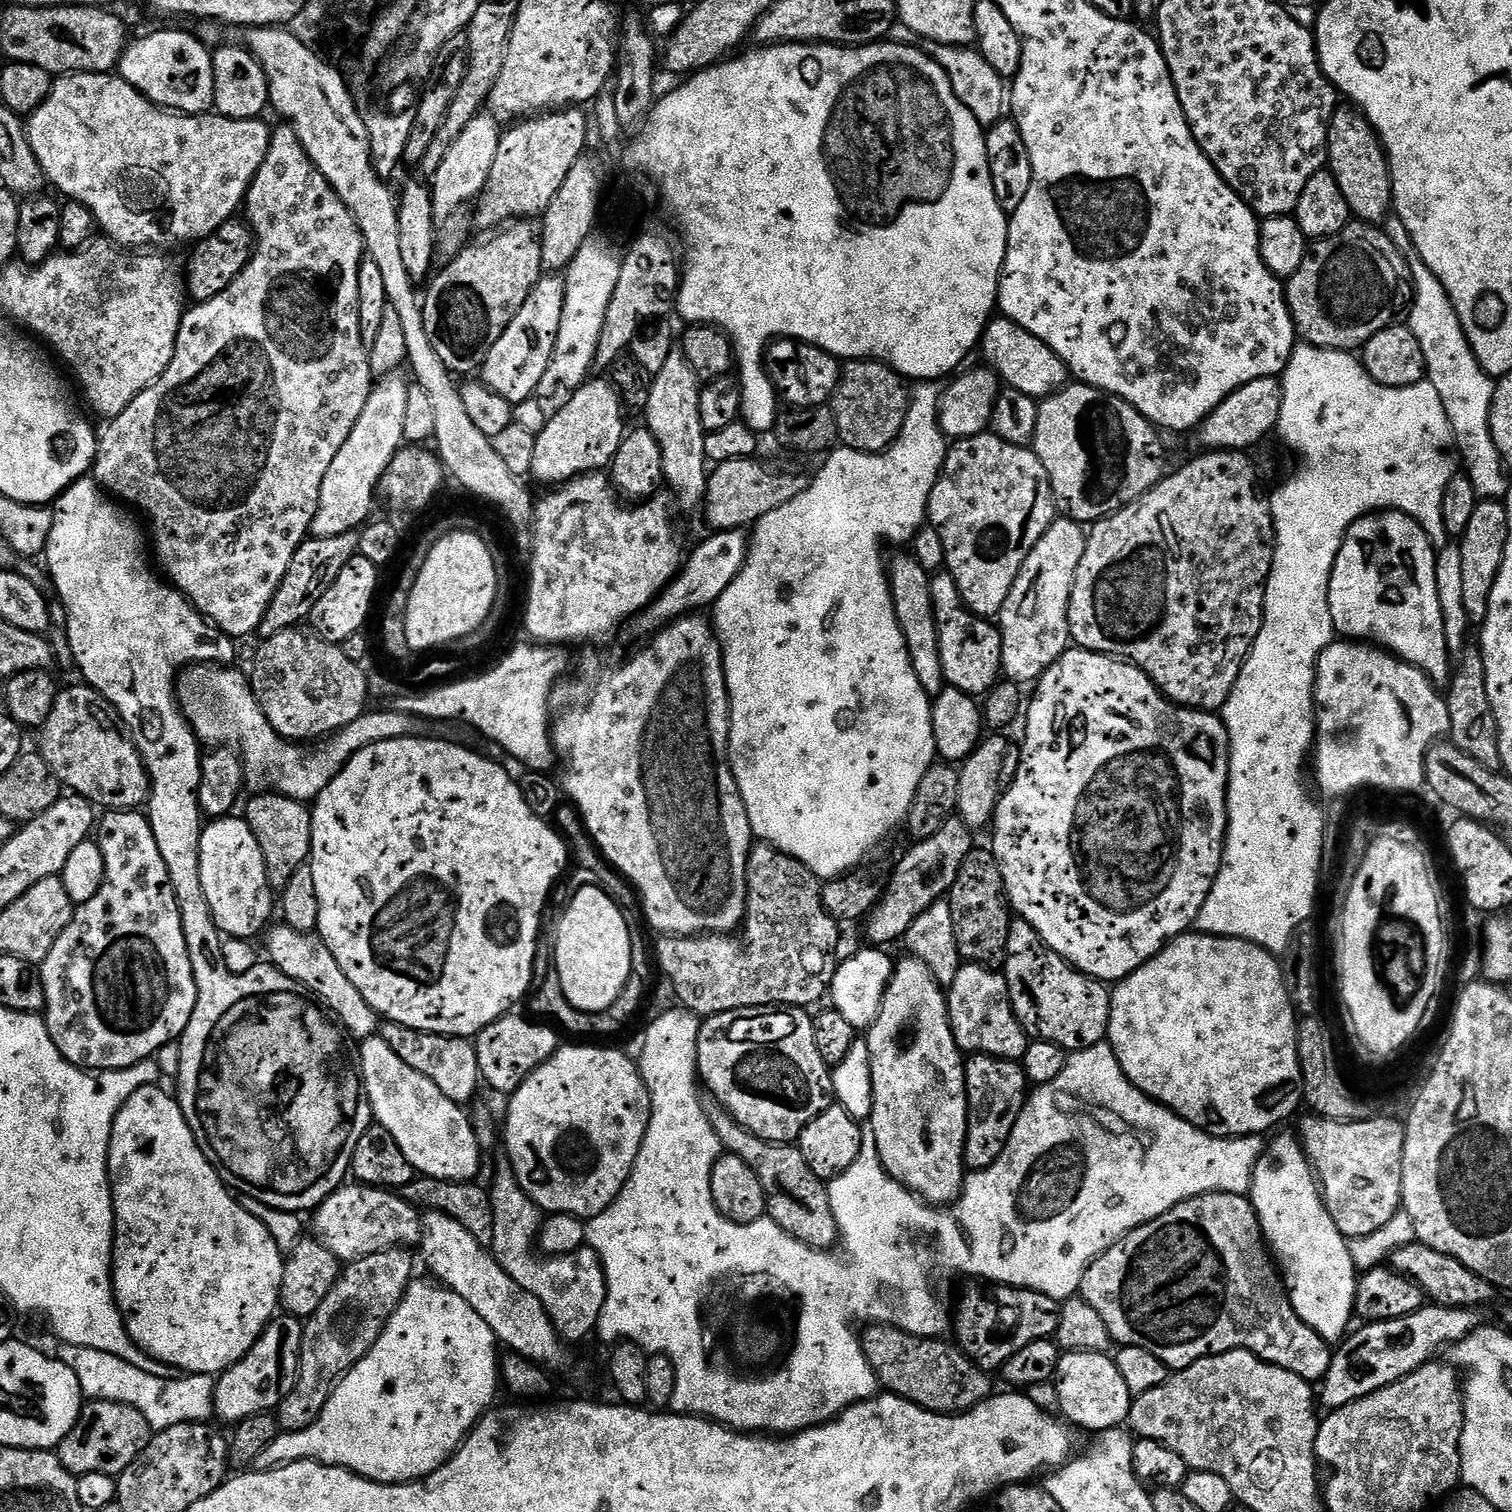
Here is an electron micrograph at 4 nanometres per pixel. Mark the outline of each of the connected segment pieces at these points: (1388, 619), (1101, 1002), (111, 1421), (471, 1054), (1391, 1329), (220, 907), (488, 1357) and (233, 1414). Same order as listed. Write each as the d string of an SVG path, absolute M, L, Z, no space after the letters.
M1381 510L1356 520L1345 534L1328 587L1330 618L1333 629L1352 642L1371 642L1399 659L1413 664L1428 675L1437 686L1449 683L1454 664L1446 646L1446 630L1442 626L1442 606L1438 606L1438 585L1434 583L1437 549L1424 533L1424 527L1405 512Z
M1013 919L1002 974L1008 983L1014 1014L1032 1040L1054 1042L1071 1054L1101 1043L1107 1037L1112 1009L1109 989L1050 950L1030 922Z
M91 1400L81 1407L78 1422L61 1442L58 1455L62 1466L79 1478L86 1474L106 1474L119 1477L146 1450L154 1431L146 1418L133 1405L122 1402Z
M391 1022L383 1025L382 1039L388 1043L390 1050L394 1050L394 1054L398 1054L398 1058L402 1058L402 1062L406 1062L406 1066L430 1078L430 1082L434 1082L434 1086L438 1086L438 1090L450 1098L450 1102L461 1106L471 1105L476 1091L482 1088L476 1045L471 1039L419 1032Z
M1428 1302L1423 1308L1414 1310L1414 1314L1365 1323L1360 1326L1364 1328L1356 1333L1353 1331L1333 1351L1330 1370L1318 1388L1319 1403L1323 1407L1325 1404L1325 1409L1335 1410L1406 1378L1423 1364L1439 1357L1436 1355L1444 1347L1447 1349L1465 1340L1481 1323L1480 1315L1471 1308L1444 1308Z
M229 814L216 818L212 824L200 833L200 873L202 874L202 890L206 890L206 902L212 911L212 921L225 937L234 940L252 940L269 927L268 919L274 912L274 889L268 884L266 866L262 858L262 850L258 846L258 838L250 830L248 821Z
M413 1279L404 1291L404 1297L394 1314L386 1322L378 1342L366 1354L366 1358L359 1360L353 1368L348 1369L332 1389L330 1398L324 1407L324 1413L318 1414L318 1418L309 1426L297 1432L284 1432L262 1454L258 1454L254 1465L255 1471L267 1472L269 1468L279 1468L282 1464L293 1464L296 1460L317 1460L319 1464L332 1464L335 1468L349 1468L359 1476L365 1476L367 1480L373 1480L379 1484L407 1484L410 1480L421 1480L423 1476L429 1476L434 1470L438 1470L453 1454L460 1449L468 1433L480 1422L481 1416L485 1415L493 1407L492 1399L496 1396L496 1384L498 1388L498 1356L496 1360L496 1348L498 1341L495 1334L478 1318L478 1310L466 1302L466 1298L458 1298L450 1289L433 1282L431 1279Z
M287 1314L273 1316L252 1349L234 1366L220 1373L216 1380L216 1393L213 1394L215 1415L220 1415L222 1419L229 1420L229 1425L235 1426L254 1414L279 1409L284 1396L294 1390L303 1333L301 1317Z

